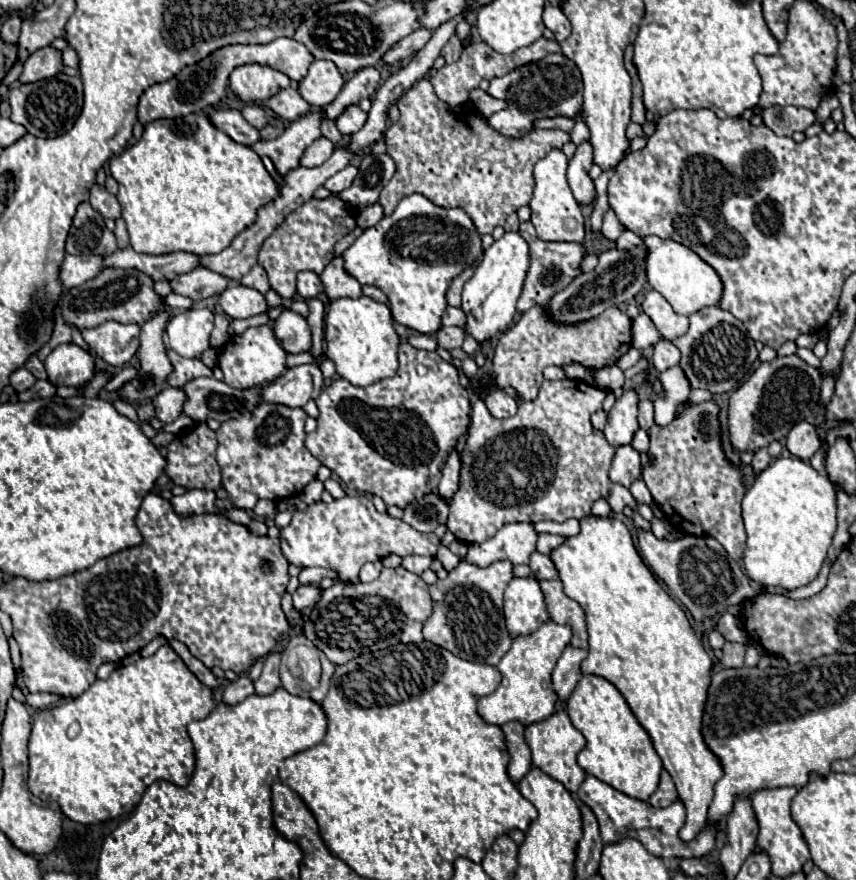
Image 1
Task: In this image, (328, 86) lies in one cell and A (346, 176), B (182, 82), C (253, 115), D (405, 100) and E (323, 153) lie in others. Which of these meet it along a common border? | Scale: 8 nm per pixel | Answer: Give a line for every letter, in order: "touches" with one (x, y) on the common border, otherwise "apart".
A: apart
B: touches (307, 70)
C: apart
D: apart
E: apart

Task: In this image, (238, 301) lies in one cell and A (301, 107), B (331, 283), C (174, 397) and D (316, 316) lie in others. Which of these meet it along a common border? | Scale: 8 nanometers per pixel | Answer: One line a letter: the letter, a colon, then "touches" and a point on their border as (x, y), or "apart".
A: apart
B: apart
C: apart
D: apart

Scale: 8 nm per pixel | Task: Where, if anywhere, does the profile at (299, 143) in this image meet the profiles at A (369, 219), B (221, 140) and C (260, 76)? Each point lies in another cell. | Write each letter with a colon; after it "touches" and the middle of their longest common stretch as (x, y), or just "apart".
A: apart
B: touches (254, 151)
C: apart

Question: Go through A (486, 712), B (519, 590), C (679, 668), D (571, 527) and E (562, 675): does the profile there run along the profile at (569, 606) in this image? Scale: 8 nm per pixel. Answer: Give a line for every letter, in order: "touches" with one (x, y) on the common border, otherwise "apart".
A: touches (563, 624)
B: touches (543, 599)
C: touches (581, 607)
D: apart
E: touches (577, 647)

